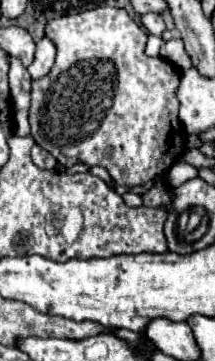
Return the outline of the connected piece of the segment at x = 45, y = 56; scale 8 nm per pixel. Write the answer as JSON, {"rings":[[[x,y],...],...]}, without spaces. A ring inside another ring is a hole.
{"rings":[[[44,36],[44,38],[36,44],[34,62],[28,66],[30,76],[32,76],[34,80],[46,76],[48,70],[52,68],[52,64],[54,64],[54,56],[56,56],[56,46],[54,46],[54,42],[50,42],[50,38]]]}

